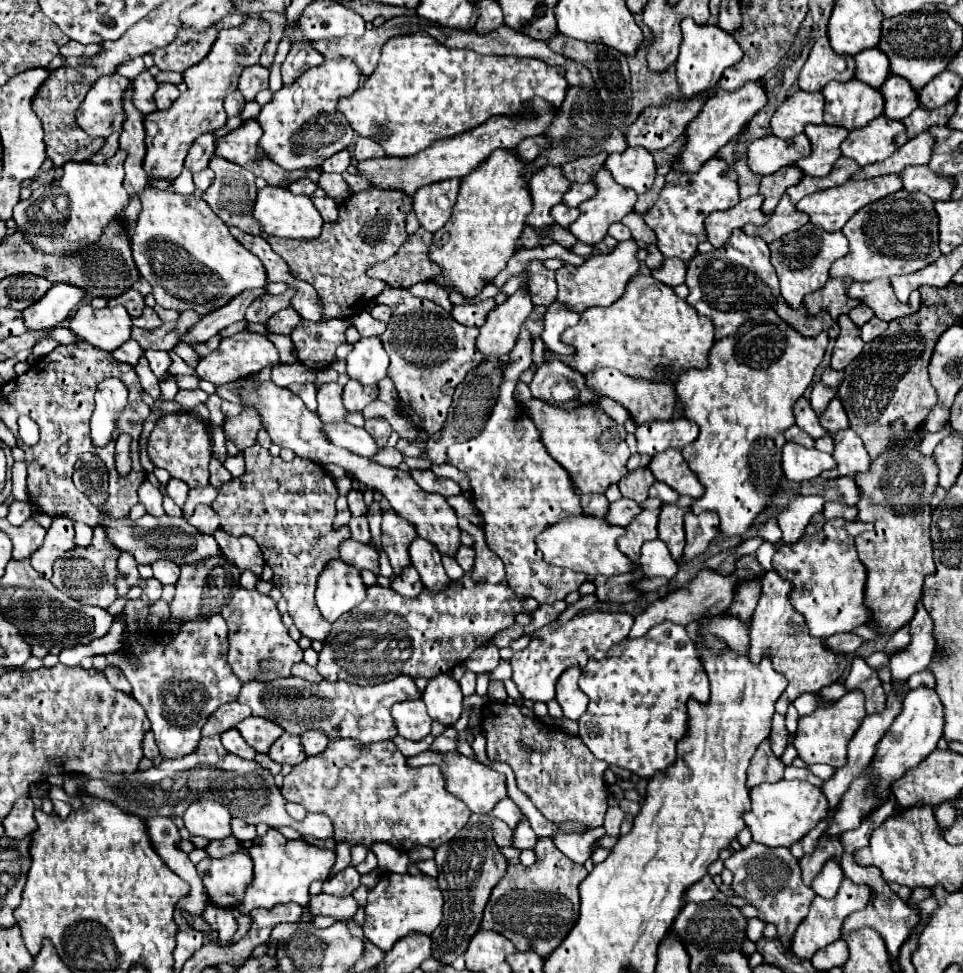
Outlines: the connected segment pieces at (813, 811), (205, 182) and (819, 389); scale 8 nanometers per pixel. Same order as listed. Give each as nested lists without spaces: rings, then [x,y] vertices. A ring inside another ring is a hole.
[[[779,780],[773,784],[759,784],[751,788],[751,810],[743,812],[743,820],[753,834],[753,842],[765,846],[791,846],[801,840],[821,818],[827,816],[827,798],[821,788],[801,780]]]
[[[205,168],[205,170],[197,172],[197,174],[193,174],[193,182],[195,182],[195,186],[199,190],[207,190],[209,184],[213,182],[213,170],[211,168]]]
[[[815,384],[815,386],[813,386],[809,400],[811,400],[811,406],[813,406],[813,410],[817,412],[817,416],[821,416],[821,412],[825,412],[825,408],[827,408],[827,404],[831,402],[833,396],[837,396],[835,390],[831,390],[831,388],[823,386],[823,384]]]

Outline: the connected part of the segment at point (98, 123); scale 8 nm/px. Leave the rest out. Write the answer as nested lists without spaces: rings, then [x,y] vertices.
[[[119,74],[101,76],[87,92],[77,110],[77,124],[93,138],[107,138],[111,132],[121,130],[123,108],[121,96],[129,80]]]

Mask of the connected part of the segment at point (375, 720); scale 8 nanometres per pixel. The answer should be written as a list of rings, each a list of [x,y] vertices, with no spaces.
[[[397,676],[395,680],[377,684],[377,686],[357,686],[357,684],[349,684],[349,682],[333,682],[329,684],[327,680],[313,684],[313,682],[305,682],[301,678],[287,678],[287,680],[279,680],[279,682],[249,682],[243,684],[241,694],[237,698],[237,702],[247,704],[253,710],[253,716],[261,716],[267,720],[273,720],[275,724],[279,724],[285,732],[291,734],[301,734],[305,730],[323,730],[329,738],[357,738],[363,744],[369,742],[381,742],[381,740],[393,740],[397,736],[397,728],[393,724],[391,718],[391,704],[399,702],[399,700],[417,700],[421,698],[421,690],[417,688],[415,680],[411,676]]]

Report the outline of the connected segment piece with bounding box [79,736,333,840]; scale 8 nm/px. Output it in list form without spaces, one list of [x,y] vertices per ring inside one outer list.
[[[219,736],[201,738],[195,750],[197,762],[187,764],[187,758],[161,762],[159,768],[133,772],[127,776],[109,776],[105,780],[87,780],[79,784],[79,790],[85,790],[91,796],[109,800],[117,804],[127,814],[153,818],[153,816],[183,816],[185,808],[195,800],[219,800],[229,808],[233,818],[253,820],[253,824],[265,822],[271,828],[291,826],[301,834],[315,836],[321,840],[333,838],[333,824],[321,813],[308,813],[303,822],[293,820],[285,810],[285,798],[275,784],[273,774],[255,760],[241,760],[231,752],[225,752]]]

